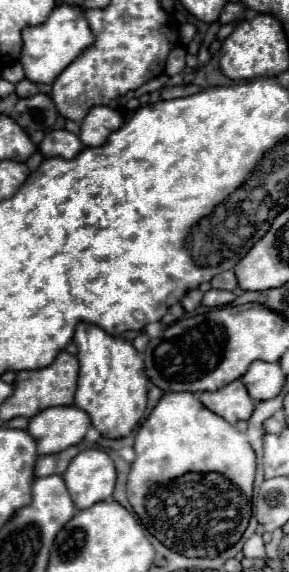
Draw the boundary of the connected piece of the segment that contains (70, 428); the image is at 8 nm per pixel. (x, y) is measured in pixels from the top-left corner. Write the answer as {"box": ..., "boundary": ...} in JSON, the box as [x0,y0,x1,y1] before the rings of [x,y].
{"box":[29,407,91,453],"boundary":[[[49,407],[37,413],[29,421],[29,435],[37,441],[37,453],[59,453],[71,445],[77,445],[91,421],[83,409],[77,407]]]}

